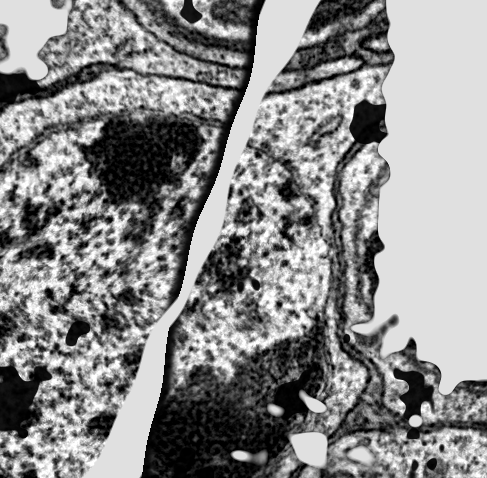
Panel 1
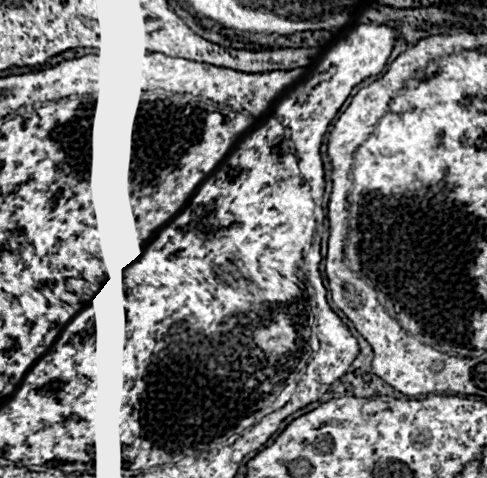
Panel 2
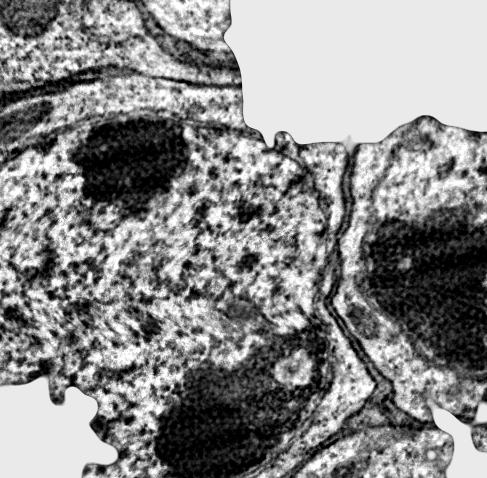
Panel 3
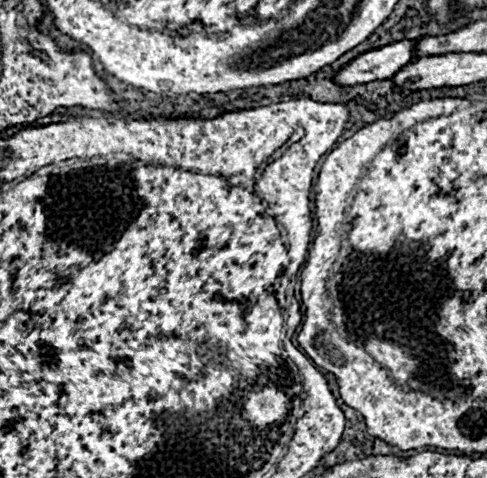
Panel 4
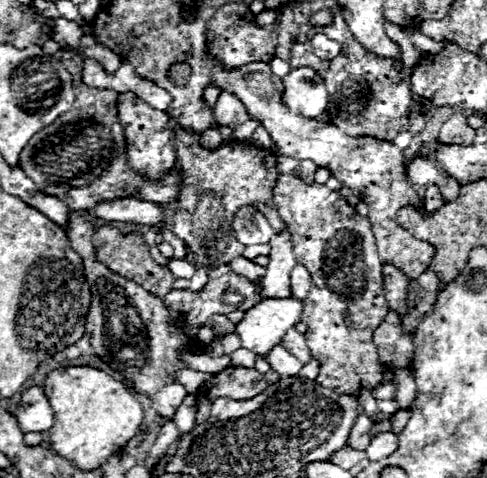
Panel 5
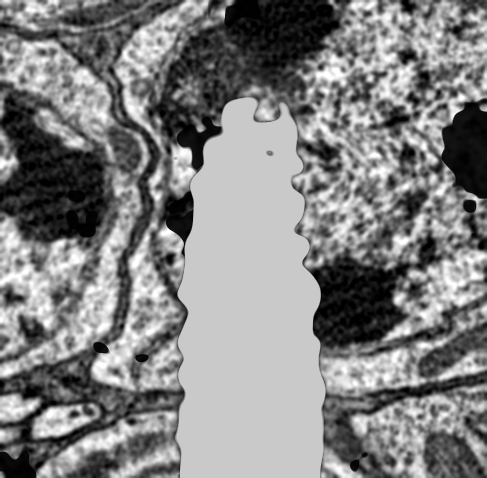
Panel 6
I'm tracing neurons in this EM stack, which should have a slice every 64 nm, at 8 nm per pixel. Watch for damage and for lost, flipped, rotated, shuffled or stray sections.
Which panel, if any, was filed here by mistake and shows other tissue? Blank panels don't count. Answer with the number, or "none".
5

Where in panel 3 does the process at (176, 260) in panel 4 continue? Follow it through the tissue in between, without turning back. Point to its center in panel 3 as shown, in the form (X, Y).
(83, 289)

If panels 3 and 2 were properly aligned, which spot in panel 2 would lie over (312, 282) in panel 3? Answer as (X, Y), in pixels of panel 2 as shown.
(296, 247)

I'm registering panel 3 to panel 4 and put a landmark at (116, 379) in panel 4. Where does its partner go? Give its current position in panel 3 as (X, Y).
(146, 335)

